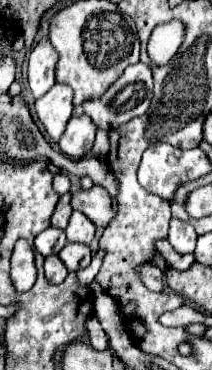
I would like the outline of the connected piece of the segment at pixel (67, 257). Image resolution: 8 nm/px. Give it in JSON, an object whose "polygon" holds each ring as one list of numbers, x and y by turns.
{"polygon":[[67,243,61,253,59,259,65,263,65,267,69,271,79,271,85,269,91,263,91,249,87,245,79,245,79,243]]}

